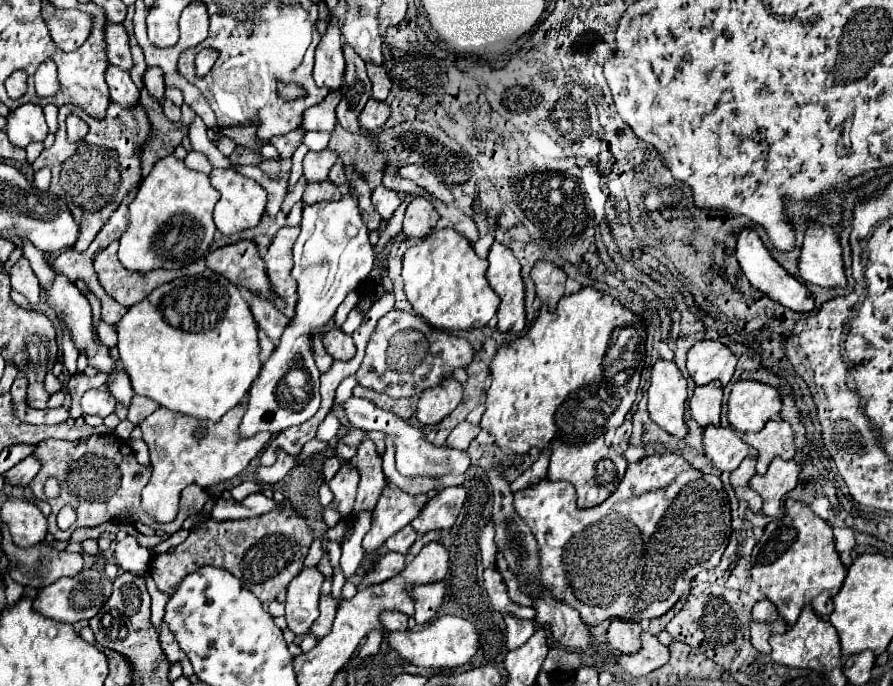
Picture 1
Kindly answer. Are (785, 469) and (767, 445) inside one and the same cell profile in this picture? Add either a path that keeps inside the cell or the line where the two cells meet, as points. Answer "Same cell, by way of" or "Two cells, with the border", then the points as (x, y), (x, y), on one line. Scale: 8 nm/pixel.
Two cells, with the border (756, 473), (765, 474), (773, 458), (777, 456), (785, 460), (794, 458)

